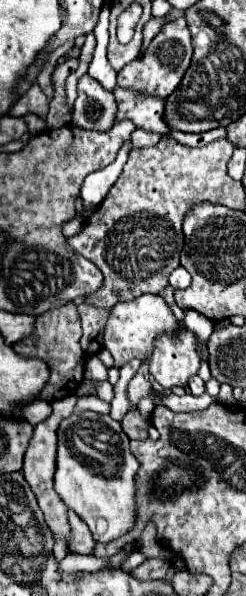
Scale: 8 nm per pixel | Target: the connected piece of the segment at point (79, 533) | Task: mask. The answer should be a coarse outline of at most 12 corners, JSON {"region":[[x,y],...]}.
{"region":[[68,509],[68,549],[90,555],[94,539],[88,525]]}

